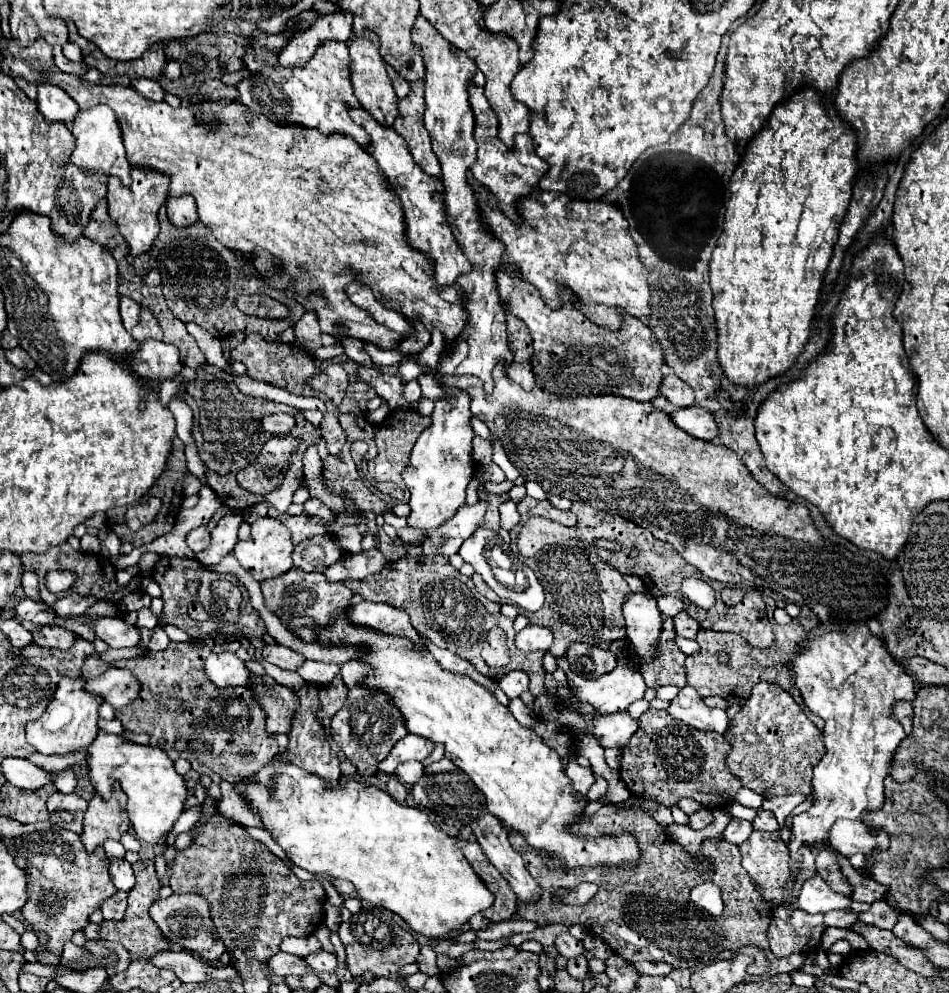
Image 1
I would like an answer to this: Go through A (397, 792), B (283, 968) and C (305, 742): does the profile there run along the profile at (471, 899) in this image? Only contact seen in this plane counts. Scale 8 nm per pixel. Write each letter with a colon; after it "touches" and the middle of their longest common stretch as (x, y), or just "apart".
A: touches (392, 797)
B: apart
C: touches (308, 772)

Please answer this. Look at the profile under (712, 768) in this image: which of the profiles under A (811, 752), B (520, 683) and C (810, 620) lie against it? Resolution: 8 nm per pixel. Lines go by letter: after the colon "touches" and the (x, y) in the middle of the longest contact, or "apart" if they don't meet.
A: touches (726, 762)
B: apart
C: apart

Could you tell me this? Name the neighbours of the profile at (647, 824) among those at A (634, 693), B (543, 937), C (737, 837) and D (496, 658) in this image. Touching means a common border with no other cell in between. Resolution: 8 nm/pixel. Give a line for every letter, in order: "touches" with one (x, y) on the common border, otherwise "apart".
A: apart
B: touches (555, 923)
C: touches (730, 842)
D: apart

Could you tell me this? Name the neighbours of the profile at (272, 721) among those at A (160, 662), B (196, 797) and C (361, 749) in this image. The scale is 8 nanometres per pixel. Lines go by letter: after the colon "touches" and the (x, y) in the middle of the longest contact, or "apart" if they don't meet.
A: touches (261, 709)
B: apart
C: apart

